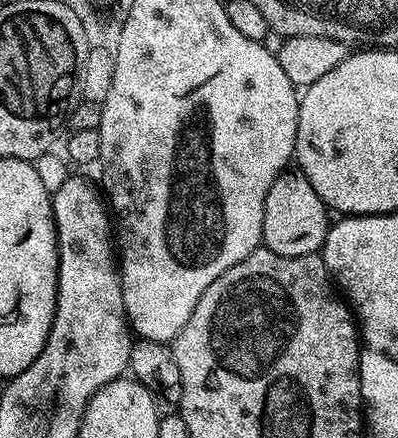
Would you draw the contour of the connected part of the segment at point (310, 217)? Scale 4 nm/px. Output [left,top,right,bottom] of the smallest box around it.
[262,173,328,258]

